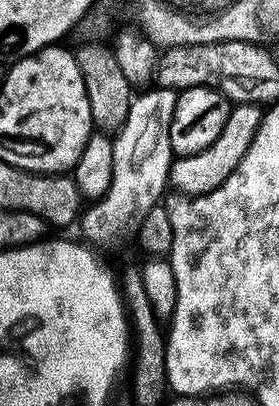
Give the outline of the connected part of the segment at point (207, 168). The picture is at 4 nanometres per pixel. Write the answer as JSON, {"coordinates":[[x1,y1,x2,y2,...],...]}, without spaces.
{"coordinates":[[237,104,230,111,219,138,215,138,215,142,211,142,211,146,207,146,201,152,196,152,193,156,179,156,174,159,173,165,169,168,168,187,174,193,192,198,205,196,211,190,223,186,223,182,227,182,227,178,235,170,235,166,239,166,243,154,247,154,262,115,262,109,256,104]]}

